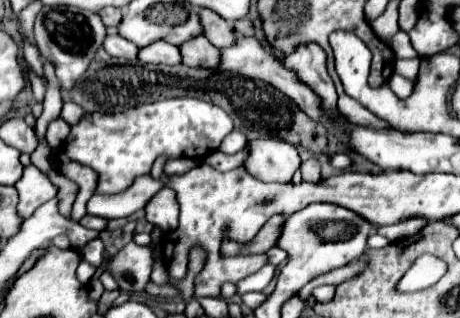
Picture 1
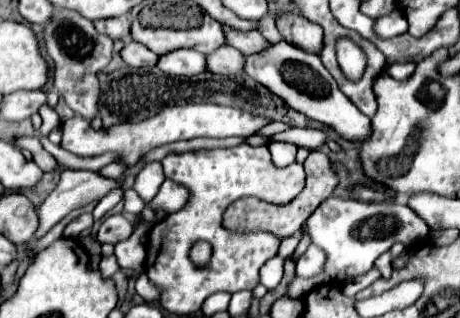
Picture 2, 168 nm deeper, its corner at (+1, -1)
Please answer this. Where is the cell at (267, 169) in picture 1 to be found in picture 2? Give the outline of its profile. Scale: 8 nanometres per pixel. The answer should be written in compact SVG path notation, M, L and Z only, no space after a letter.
M269 142L269 152L271 152L271 162L277 168L281 168L281 166L289 166L295 162L297 146L289 142Z

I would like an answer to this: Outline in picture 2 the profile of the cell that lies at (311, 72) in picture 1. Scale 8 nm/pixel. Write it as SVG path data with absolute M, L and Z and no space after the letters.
M285 12L277 18L277 28L283 34L283 40L299 46L307 54L319 56L323 50L323 28L307 22L303 16Z

